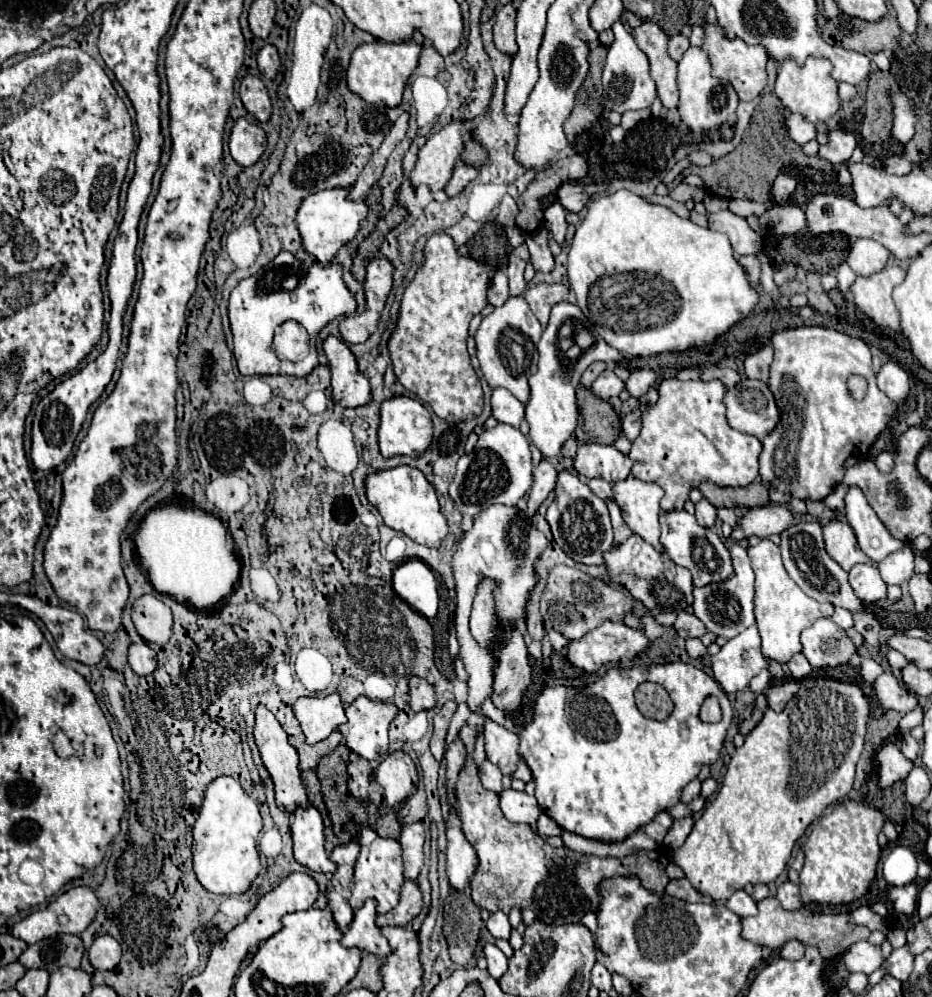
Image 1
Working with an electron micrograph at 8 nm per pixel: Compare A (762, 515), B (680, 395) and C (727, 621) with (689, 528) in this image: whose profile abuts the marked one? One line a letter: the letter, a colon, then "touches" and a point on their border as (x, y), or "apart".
A: touches (724, 545)
B: touches (672, 508)
C: touches (721, 580)

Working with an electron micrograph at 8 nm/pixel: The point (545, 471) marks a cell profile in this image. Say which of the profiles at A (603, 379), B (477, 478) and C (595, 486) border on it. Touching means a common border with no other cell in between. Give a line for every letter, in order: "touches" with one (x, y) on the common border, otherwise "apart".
A: apart
B: touches (532, 481)
C: apart

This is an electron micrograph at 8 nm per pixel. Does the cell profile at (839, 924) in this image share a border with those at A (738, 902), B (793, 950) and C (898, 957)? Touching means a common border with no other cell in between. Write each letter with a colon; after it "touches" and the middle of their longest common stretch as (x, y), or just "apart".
A: touches (752, 914)
B: touches (794, 939)
C: apart

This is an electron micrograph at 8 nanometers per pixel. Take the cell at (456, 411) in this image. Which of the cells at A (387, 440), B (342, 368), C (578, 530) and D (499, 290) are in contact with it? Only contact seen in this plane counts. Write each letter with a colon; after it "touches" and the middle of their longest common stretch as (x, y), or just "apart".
A: touches (427, 406)
B: apart
C: apart
D: touches (488, 288)

